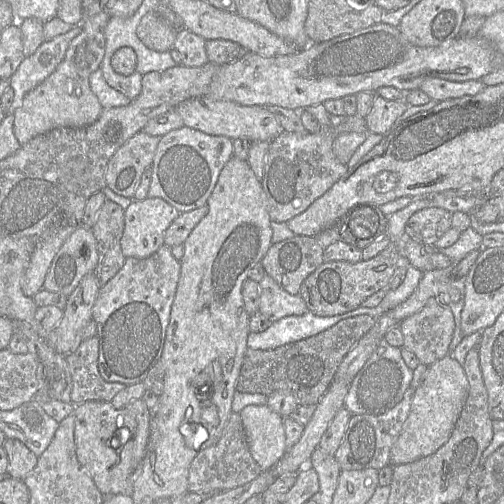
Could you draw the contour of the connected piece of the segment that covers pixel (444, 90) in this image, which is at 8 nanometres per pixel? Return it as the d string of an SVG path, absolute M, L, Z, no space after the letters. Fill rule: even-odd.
M428 78L418 89L427 94L430 99L440 102L450 98L475 95L484 88L485 85L481 80L454 82L441 78Z

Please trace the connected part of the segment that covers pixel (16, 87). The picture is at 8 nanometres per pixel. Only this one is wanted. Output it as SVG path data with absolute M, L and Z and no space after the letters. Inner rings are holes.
M74 26L65 34L44 41L32 55L24 58L9 79L14 99L5 116L13 114L22 105L25 95L54 72L63 61L70 42L80 32L81 26Z

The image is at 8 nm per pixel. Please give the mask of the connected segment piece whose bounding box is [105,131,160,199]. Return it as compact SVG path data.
M144 131L127 140L107 164L106 186L118 195L133 199L142 173L151 169L159 140Z

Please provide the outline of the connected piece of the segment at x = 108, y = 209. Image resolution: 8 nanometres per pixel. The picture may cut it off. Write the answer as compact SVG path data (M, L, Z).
M106 199L92 227L98 251L95 274L99 288L118 273L126 259L120 245L124 231L124 211L121 206Z

